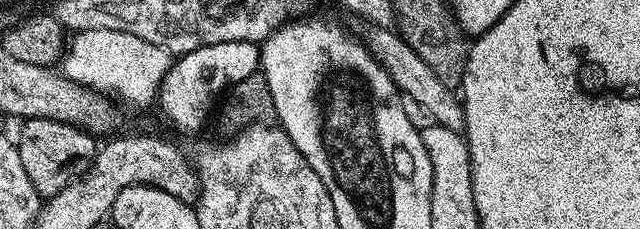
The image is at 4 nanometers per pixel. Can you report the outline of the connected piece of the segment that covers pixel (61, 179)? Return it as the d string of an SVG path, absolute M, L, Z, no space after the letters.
M28 117L20 125L23 126L19 129L17 144L21 167L25 167L25 175L29 175L29 183L33 183L40 198L55 197L91 170L97 152L97 141L86 129L44 117Z

